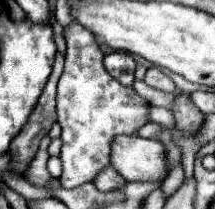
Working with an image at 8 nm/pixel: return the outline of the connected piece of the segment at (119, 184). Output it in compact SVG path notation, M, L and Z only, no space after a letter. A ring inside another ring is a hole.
M106 167L102 173L98 173L94 185L100 191L114 191L114 189L122 189L126 185L126 179L114 167Z

